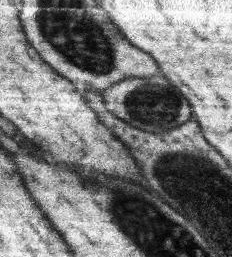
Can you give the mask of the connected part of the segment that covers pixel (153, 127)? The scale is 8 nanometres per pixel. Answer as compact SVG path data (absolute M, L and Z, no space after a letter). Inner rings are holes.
M160 76L125 78L116 85L101 91L100 95L106 103L106 108L114 116L127 122L130 126L152 134L164 134L192 118L190 104L182 98L180 90L176 90L176 86L172 86L166 78L160 78Z

